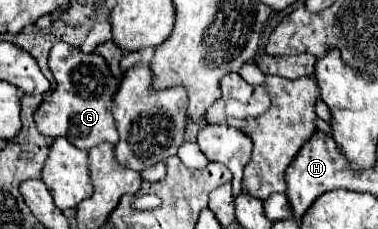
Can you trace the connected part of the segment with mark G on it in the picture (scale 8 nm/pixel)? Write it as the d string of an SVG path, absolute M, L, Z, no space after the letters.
M66 42L52 48L48 58L50 72L56 80L56 90L34 112L36 128L42 136L64 136L80 150L90 150L102 142L116 144L118 132L112 118L112 96L118 90L118 80L108 70L108 64L98 54L84 54Z

